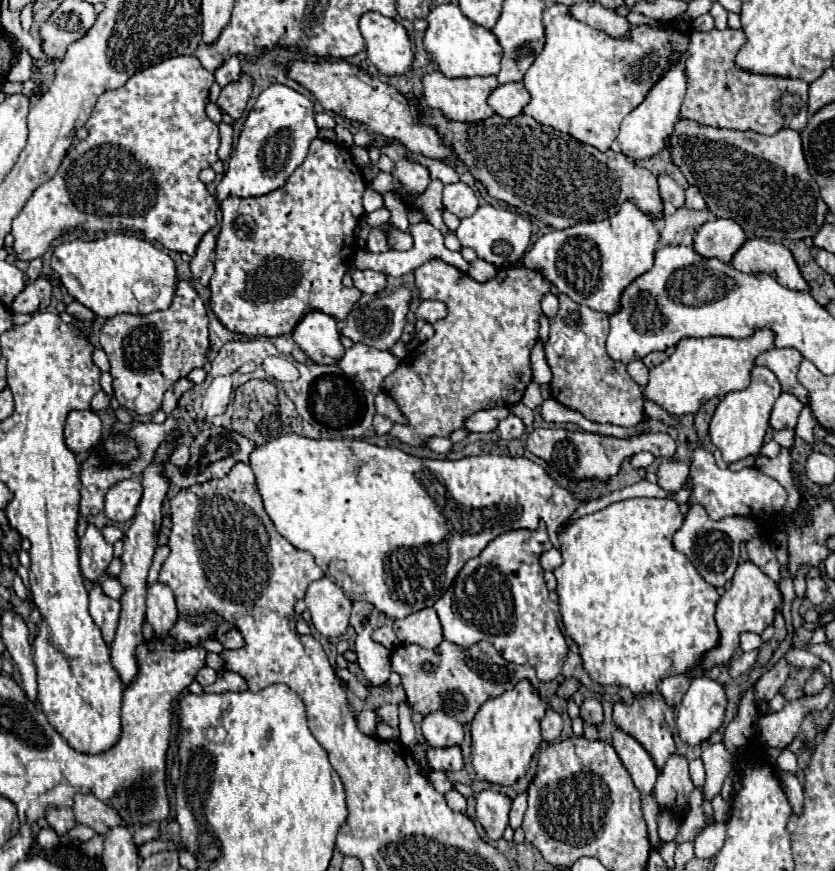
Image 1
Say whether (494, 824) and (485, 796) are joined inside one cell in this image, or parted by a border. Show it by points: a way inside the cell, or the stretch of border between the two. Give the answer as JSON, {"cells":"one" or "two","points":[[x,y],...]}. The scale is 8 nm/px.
{"cells":"one","points":[[500,813]]}

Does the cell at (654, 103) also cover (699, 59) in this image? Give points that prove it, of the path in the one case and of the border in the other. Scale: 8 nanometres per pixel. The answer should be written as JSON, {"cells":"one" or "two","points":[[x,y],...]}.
{"cells":"two","points":[[681,116],[681,106],[684,102],[684,99],[686,98],[687,91],[687,81],[685,74],[686,61],[689,57],[689,52],[687,52]]}

